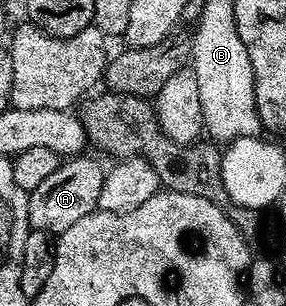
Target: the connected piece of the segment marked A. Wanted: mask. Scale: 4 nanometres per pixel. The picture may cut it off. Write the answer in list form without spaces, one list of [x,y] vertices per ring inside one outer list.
[[[78,155],[73,159],[63,160],[52,175],[48,175],[35,189],[29,190],[28,219],[31,230],[39,229],[45,233],[57,235],[68,231],[72,223],[84,219],[84,215],[93,213],[99,208],[98,200],[104,169],[92,158],[86,156]]]

